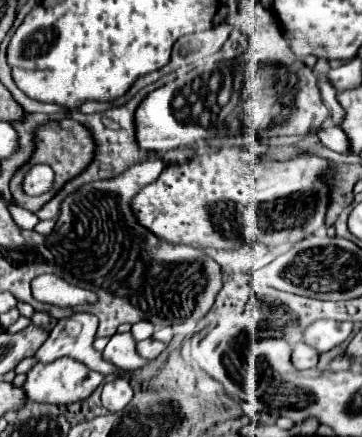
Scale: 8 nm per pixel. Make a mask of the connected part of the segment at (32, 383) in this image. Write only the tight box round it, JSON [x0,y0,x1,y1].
[22,357,104,405]

